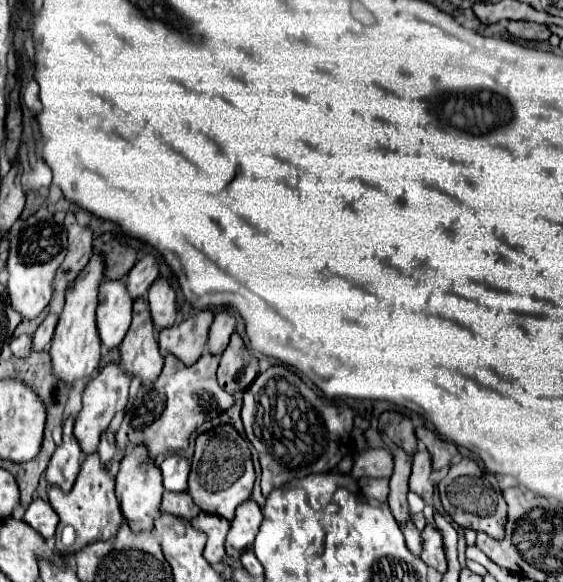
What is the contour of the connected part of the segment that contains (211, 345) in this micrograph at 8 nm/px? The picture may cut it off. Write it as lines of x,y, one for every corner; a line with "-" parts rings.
220,309
214,317
214,323
210,327
210,337
208,337
208,351
214,353
214,355
222,355
228,341
230,341
230,335
236,327
236,319
234,315
228,311
228,309

